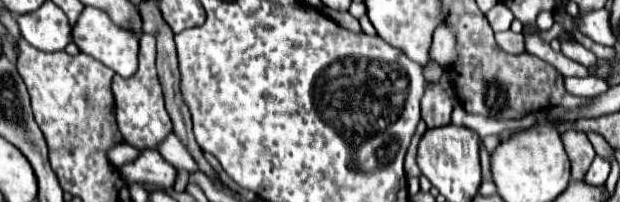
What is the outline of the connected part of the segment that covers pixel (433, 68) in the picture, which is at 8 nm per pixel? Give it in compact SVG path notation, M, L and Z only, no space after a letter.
M430 61L424 67L424 77L427 82L439 82L443 74L443 68L435 61Z

